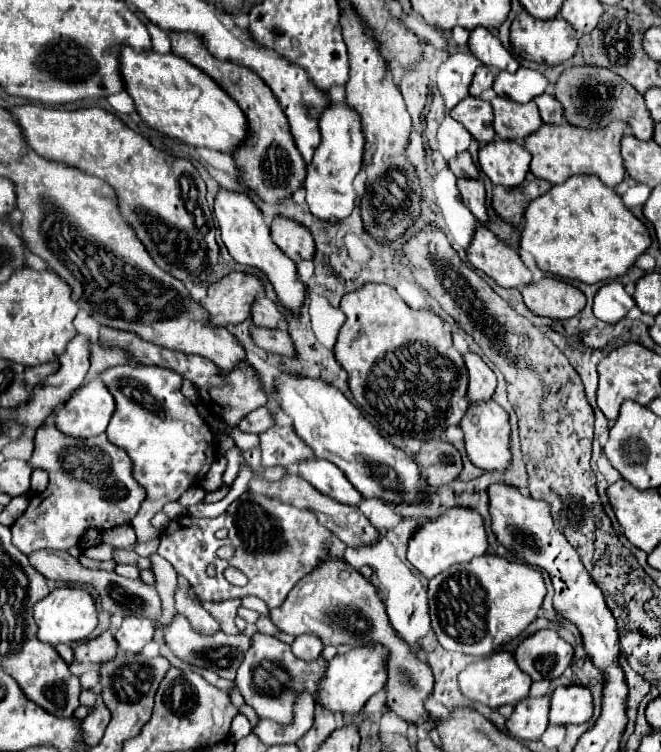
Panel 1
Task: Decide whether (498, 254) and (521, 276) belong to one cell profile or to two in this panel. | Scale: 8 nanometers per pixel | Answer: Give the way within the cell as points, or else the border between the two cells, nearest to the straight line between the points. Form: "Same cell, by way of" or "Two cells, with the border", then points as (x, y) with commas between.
Same cell, by way of (518, 272)

